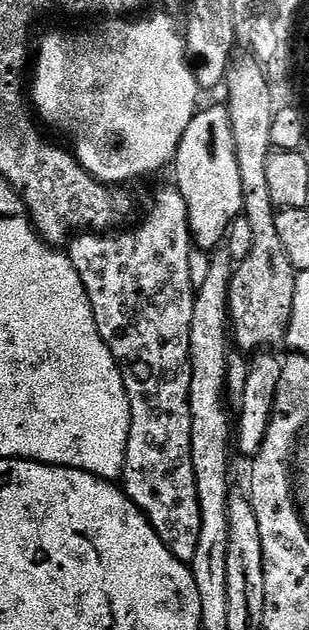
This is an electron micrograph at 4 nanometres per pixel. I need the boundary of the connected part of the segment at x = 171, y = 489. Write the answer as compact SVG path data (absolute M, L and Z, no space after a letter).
M176 186L165 188L154 198L153 209L146 214L145 221L138 228L121 232L118 236L109 235L113 234L78 235L68 245L67 255L87 290L97 329L105 337L105 344L117 359L125 377L125 389L131 406L131 426L127 438L123 490L145 513L161 541L175 554L177 560L192 562L195 546L199 546L201 511L195 466L191 462L189 347L191 318L195 314L197 294L191 280L190 257L195 245L193 233L189 230L187 202Z

